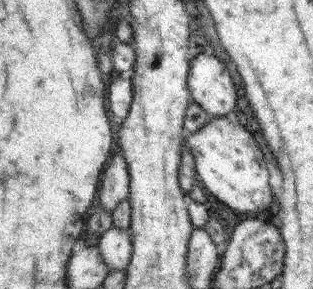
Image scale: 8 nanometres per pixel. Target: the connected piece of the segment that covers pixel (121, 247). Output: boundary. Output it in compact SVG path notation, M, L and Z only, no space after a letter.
M111 228L92 241L99 248L99 253L110 271L125 271L128 268L132 252L129 230Z

